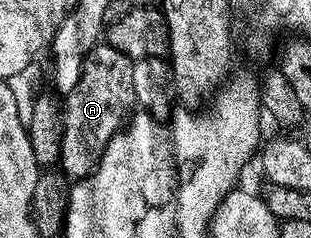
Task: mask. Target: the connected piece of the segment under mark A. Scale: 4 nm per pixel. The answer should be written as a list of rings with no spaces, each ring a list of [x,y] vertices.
[[[107,45],[93,47],[84,57],[76,89],[69,91],[64,99],[61,174],[71,181],[85,179],[92,174],[108,141],[112,141],[112,137],[123,130],[135,107],[132,60],[124,52],[118,52]]]

